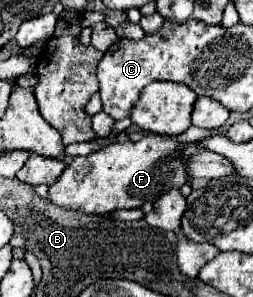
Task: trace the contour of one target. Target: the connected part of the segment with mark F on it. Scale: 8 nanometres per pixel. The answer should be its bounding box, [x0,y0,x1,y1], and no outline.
[47,137,187,215]

